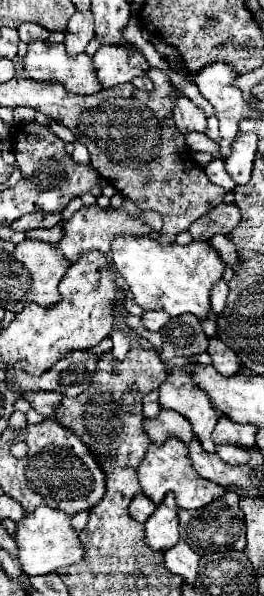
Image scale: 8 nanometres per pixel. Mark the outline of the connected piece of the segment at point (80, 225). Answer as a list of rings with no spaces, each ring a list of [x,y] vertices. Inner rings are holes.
[[[91,205],[91,207],[83,207],[81,211],[77,211],[73,215],[71,221],[63,223],[65,227],[65,235],[63,239],[57,243],[57,247],[63,251],[63,255],[71,261],[77,263],[79,257],[87,251],[99,251],[99,253],[109,253],[111,247],[111,237],[115,233],[125,233],[125,229],[131,229],[135,235],[147,235],[153,231],[151,225],[147,225],[143,219],[135,219],[131,217],[125,209],[113,209],[113,207],[99,207],[99,205]]]

